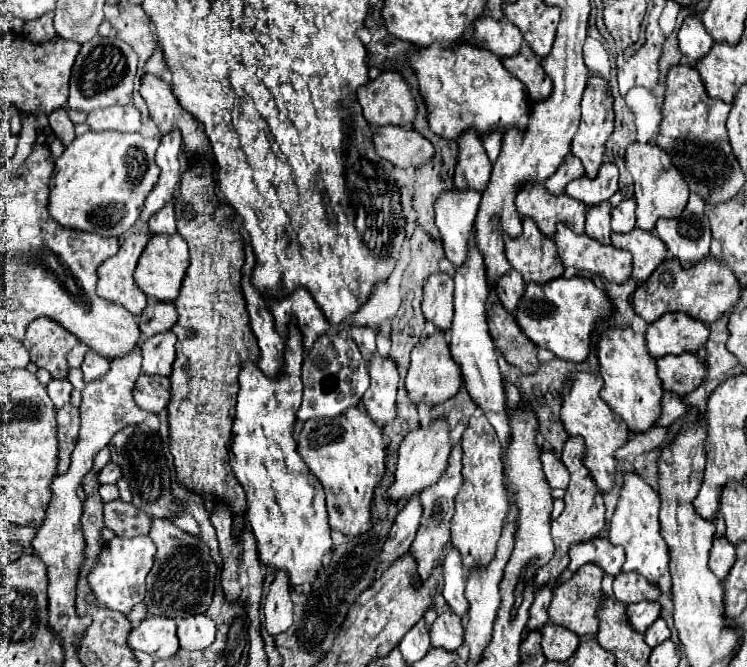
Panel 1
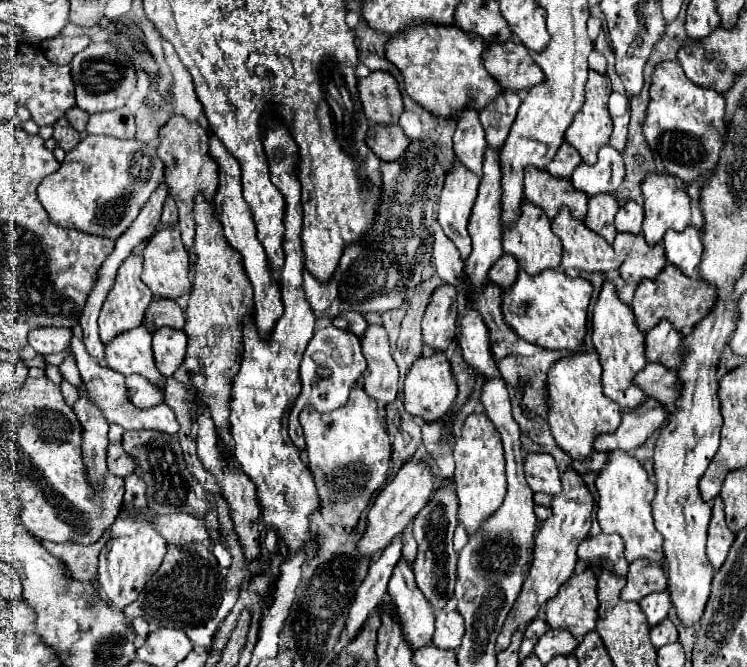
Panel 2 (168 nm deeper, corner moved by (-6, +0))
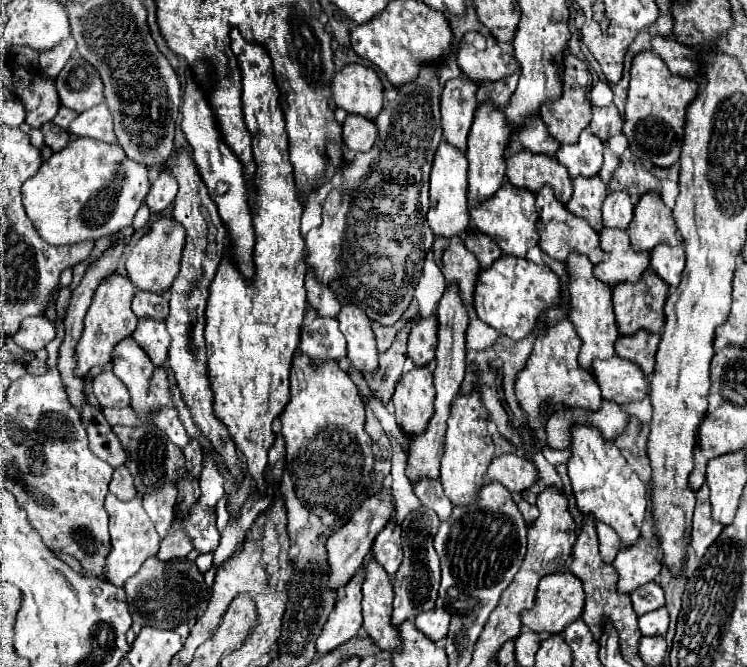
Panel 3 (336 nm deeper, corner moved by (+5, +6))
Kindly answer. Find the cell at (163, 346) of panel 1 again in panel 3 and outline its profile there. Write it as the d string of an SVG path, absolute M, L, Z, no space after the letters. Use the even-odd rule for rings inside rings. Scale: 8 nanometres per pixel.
M139 319L133 335L131 335L137 345L149 355L149 359L155 365L165 365L167 363L167 351L169 351L169 333L163 321L153 321L153 319Z

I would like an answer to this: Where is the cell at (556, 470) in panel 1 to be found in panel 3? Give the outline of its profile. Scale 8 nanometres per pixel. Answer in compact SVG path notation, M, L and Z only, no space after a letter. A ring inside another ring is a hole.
M501 455L491 461L487 473L485 473L485 483L501 483L507 491L525 491L535 483L539 477L537 467L527 461L525 457L519 455Z

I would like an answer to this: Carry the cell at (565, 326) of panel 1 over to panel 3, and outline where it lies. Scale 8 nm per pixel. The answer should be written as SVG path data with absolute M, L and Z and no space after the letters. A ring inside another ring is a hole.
M501 255L491 267L477 275L473 307L477 319L515 341L523 339L537 323L541 311L551 309L559 301L559 279L547 265L535 265L527 259Z

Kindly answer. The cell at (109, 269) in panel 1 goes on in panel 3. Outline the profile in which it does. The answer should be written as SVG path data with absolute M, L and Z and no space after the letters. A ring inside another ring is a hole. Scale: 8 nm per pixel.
M119 273L107 277L95 291L93 295L93 303L87 311L87 317L85 317L85 329L83 329L83 335L77 343L77 375L85 375L85 371L89 371L91 367L95 365L105 365L107 361L113 359L113 347L121 341L121 339L127 339L133 329L137 327L137 317L133 315L131 311L131 299L133 299L133 293L135 293L135 285L121 277Z

